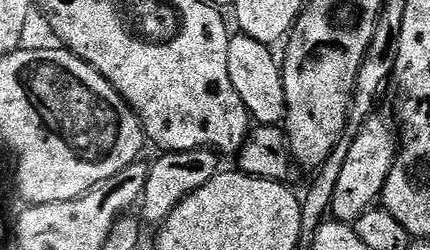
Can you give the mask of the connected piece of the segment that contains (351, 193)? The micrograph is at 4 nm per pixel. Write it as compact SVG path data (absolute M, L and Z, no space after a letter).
M379 115L369 117L362 131L358 131L354 143L350 143L350 155L346 155L346 164L338 174L338 187L334 187L330 213L335 220L355 223L365 210L377 204L383 194L390 167L398 152L398 133L393 122L389 121Z

